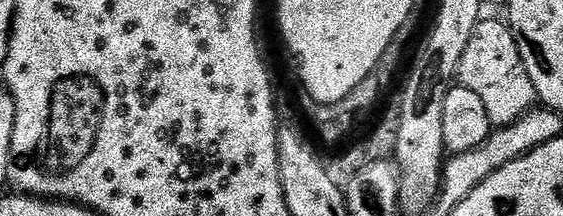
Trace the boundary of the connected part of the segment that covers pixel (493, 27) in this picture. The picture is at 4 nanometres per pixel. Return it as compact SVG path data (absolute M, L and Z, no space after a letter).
M481 20L474 28L470 44L466 44L466 52L462 52L460 57L458 82L459 85L470 88L470 92L482 96L482 105L486 107L492 125L496 128L517 122L538 102L536 89L530 80L530 72L526 72L526 64L522 64L518 44L507 21L504 20L500 22Z

